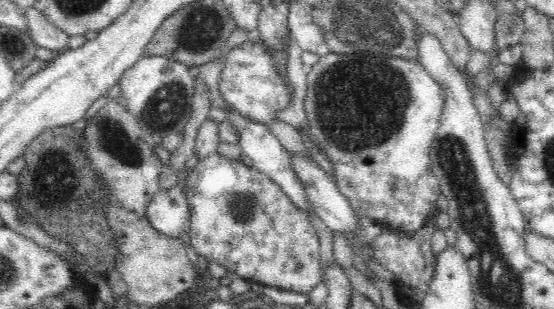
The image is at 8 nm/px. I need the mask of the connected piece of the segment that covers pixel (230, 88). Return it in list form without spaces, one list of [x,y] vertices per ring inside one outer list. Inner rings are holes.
[[[250,38],[229,50],[223,60],[225,67],[219,83],[224,101],[254,122],[267,125],[278,120],[277,113],[289,106],[292,96],[291,91],[288,90],[289,84],[285,83],[276,71],[274,59],[257,38]]]

